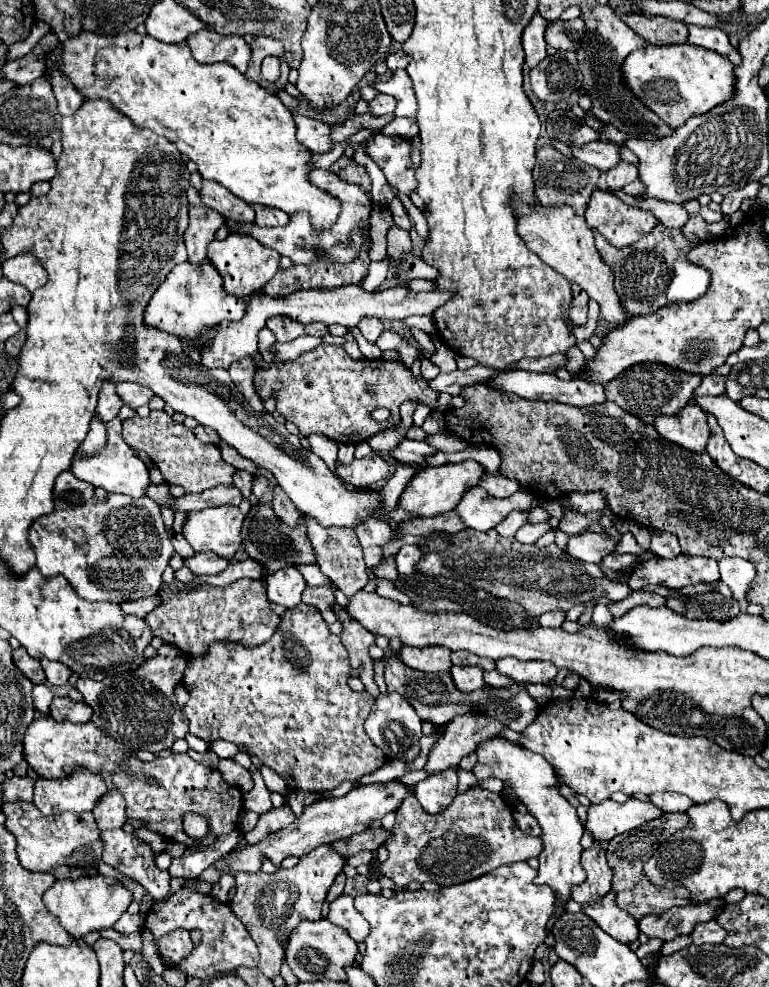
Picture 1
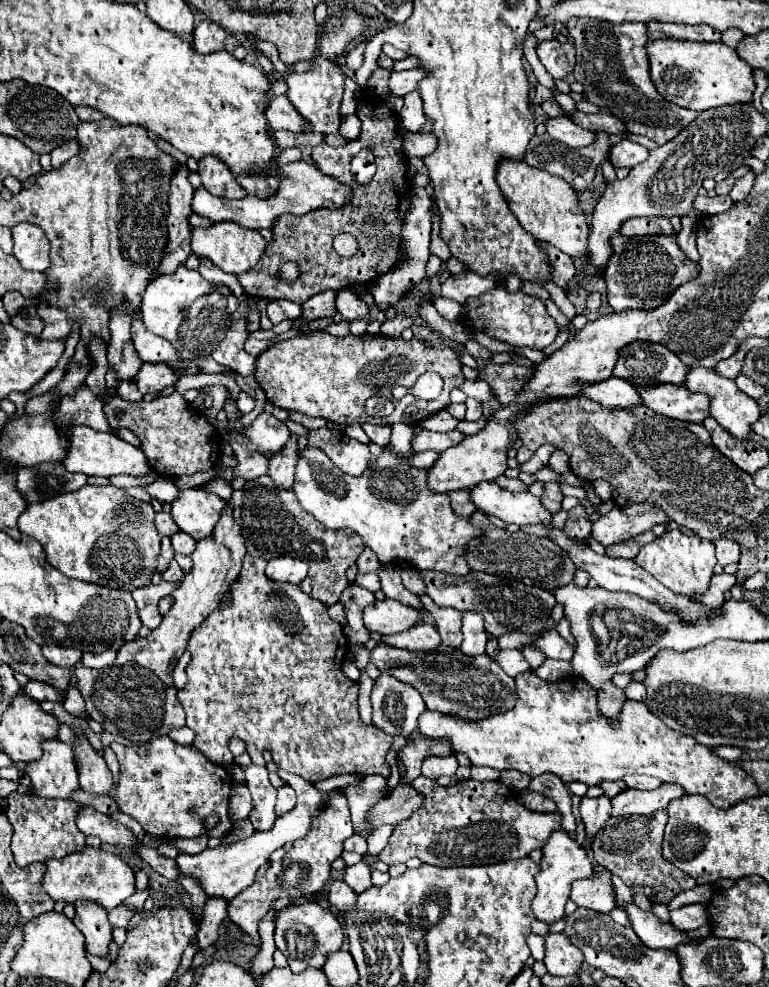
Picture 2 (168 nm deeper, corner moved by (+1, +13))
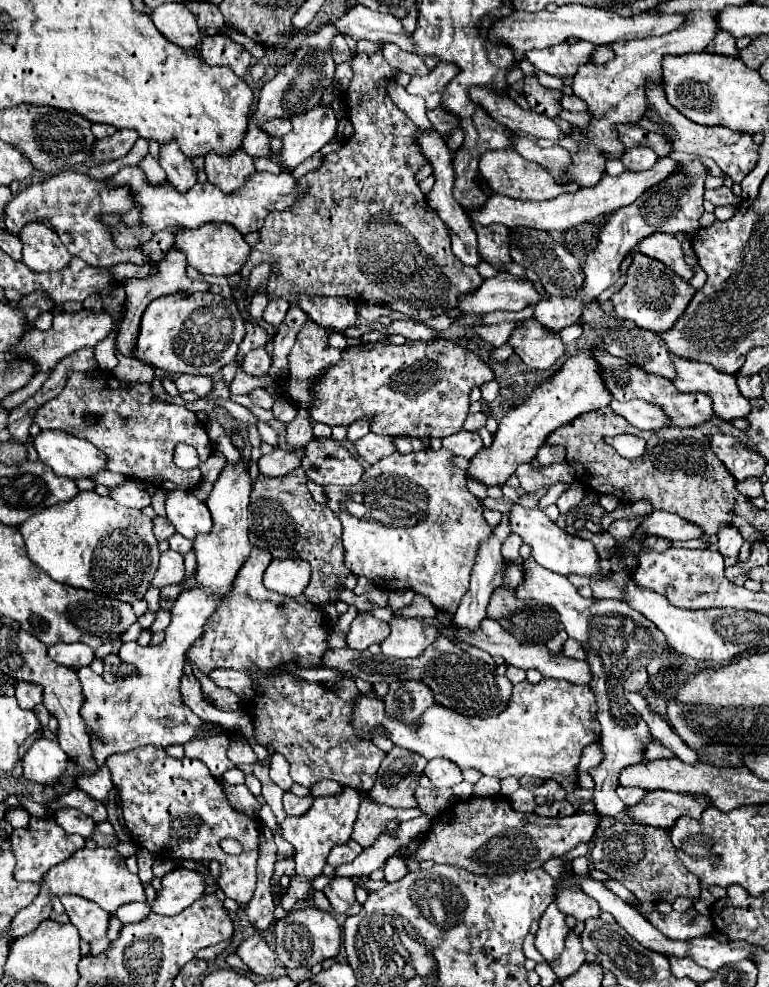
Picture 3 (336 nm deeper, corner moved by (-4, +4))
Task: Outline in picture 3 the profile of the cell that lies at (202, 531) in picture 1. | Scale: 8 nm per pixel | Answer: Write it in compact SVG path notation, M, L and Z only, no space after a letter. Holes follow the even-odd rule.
M174 490L166 498L166 518L174 524L176 532L194 540L198 534L206 534L212 528L212 516L204 502L192 492Z

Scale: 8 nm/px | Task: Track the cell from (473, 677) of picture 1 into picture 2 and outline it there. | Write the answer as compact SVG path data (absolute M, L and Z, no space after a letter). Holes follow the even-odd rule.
M463 611L461 615L463 615L463 625L461 625L463 643L461 643L461 651L465 651L467 655L485 653L487 633L485 633L483 617L479 613L475 613L475 611Z

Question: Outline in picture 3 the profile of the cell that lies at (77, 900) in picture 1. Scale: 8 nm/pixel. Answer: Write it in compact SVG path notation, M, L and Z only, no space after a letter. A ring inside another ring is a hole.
M84 848L84 850L78 850L76 854L72 854L62 864L50 868L50 872L46 872L40 894L34 898L34 902L28 908L20 910L14 916L12 926L10 926L10 936L20 938L20 936L30 934L42 920L46 920L52 914L52 900L62 898L66 894L76 894L86 900L92 900L110 914L114 914L122 904L142 902L146 898L140 878L136 874L128 872L124 858L114 848L96 848L96 850Z

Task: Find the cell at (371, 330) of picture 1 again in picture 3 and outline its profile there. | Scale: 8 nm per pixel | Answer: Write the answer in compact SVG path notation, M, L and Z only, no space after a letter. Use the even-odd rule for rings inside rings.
M300 296L300 308L320 326L344 330L356 324L358 310L352 300L346 298L318 298L318 296Z

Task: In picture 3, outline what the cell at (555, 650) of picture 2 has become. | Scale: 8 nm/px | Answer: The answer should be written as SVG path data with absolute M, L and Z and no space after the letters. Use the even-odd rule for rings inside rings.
M568 638L568 640L564 642L562 656L570 656L570 658L574 658L574 660L584 660L584 658L586 658L586 650L582 648L582 644L578 644L576 640Z

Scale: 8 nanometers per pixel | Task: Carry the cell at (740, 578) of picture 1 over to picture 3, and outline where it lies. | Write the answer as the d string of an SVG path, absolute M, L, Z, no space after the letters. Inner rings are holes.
M722 526L720 528L720 532L718 532L718 552L724 558L738 556L742 544L744 544L744 540L742 540L742 536L736 528L732 528L732 526Z

